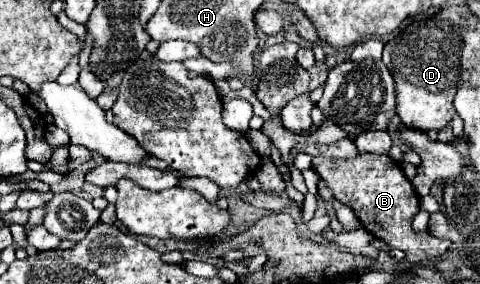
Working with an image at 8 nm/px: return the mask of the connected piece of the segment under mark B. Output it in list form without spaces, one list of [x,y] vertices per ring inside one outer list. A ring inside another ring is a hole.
[[[358,154],[350,160],[330,160],[318,156],[312,160],[312,168],[328,184],[334,198],[354,210],[362,226],[374,238],[384,240],[392,248],[404,250],[408,262],[428,262],[442,256],[450,248],[448,240],[440,240],[428,232],[414,232],[412,220],[420,210],[420,200],[412,188],[412,182],[404,176],[402,166],[390,156]]]

